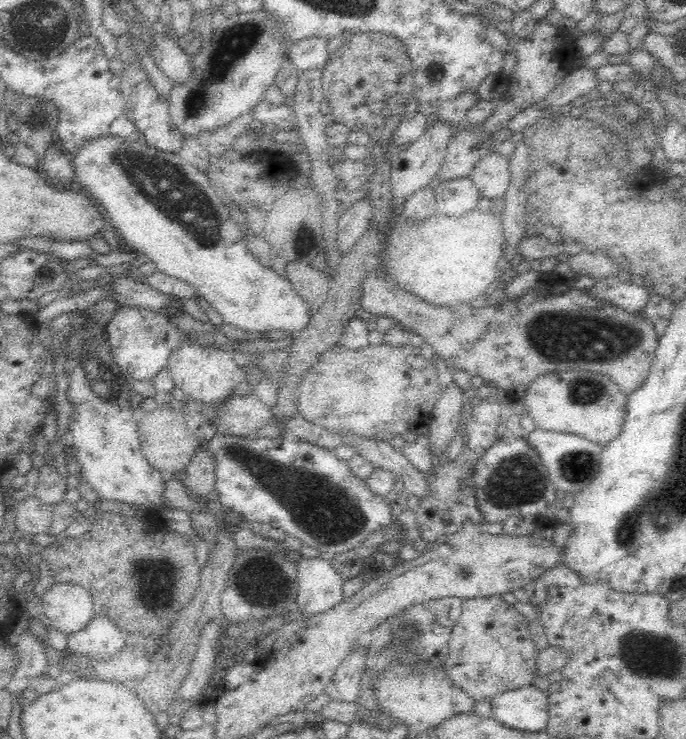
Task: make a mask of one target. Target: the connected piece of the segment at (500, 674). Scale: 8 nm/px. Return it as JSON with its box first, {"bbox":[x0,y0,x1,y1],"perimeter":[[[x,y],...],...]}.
{"bbox":[443,595,538,702],"perimeter":[[[499,595],[463,599],[462,614],[452,628],[449,655],[443,668],[452,682],[475,701],[491,702],[492,698],[521,686],[532,684],[538,649],[529,622]]]}

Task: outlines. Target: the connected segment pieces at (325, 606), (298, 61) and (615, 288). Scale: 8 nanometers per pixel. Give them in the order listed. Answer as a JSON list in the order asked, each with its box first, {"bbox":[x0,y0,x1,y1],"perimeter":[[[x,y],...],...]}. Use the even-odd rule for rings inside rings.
[{"bbox":[297,556,345,616],"perimeter":[[[327,556],[315,558],[300,558],[298,562],[298,594],[297,606],[304,616],[320,614],[334,608],[340,604],[345,597],[342,585],[345,582],[336,569],[332,567],[331,561]]]},{"bbox":[286,36,330,71],"perimeter":[[[311,36],[287,48],[286,58],[292,62],[292,68],[298,71],[311,68],[322,69],[329,59],[328,40],[330,37]]]},{"bbox":[589,276,649,312],"perimeter":[[[615,276],[602,278],[589,290],[594,297],[602,301],[610,301],[628,312],[640,312],[649,300],[646,287],[631,281],[622,282]]]}]

